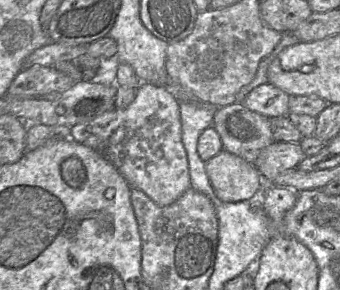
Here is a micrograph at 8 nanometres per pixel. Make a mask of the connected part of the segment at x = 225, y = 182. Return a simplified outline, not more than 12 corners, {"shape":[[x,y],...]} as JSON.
{"shape":[[224,149],[205,167],[224,202],[250,200],[265,183]]}

